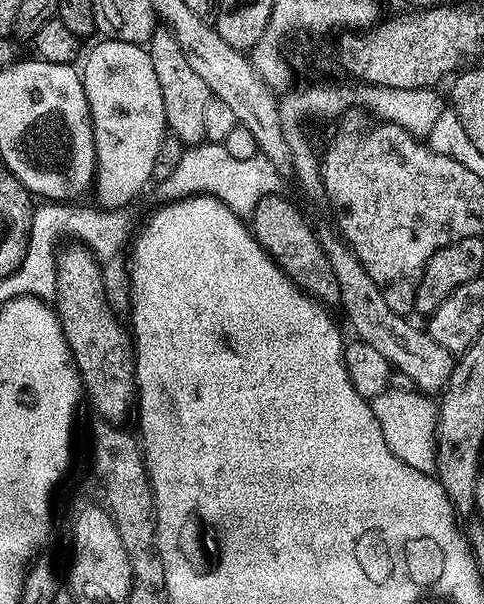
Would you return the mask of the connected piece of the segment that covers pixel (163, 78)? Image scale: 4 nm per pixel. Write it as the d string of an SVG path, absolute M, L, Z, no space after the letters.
M165 28L155 29L148 43L152 68L156 68L156 80L160 84L160 96L164 96L164 116L167 131L182 141L183 147L193 148L206 142L204 136L204 111L211 98L208 84L192 72L184 52L180 52L180 44Z

